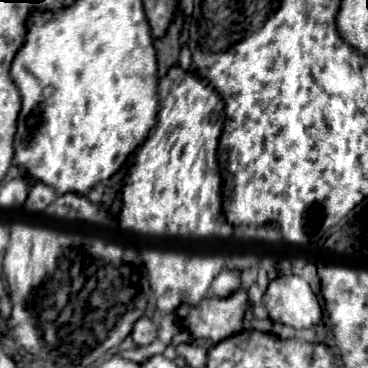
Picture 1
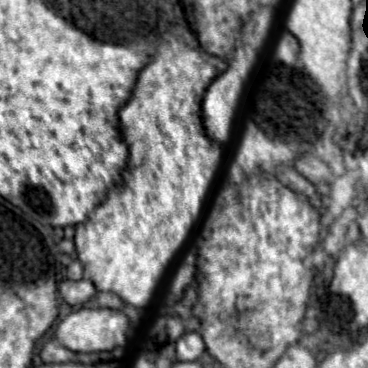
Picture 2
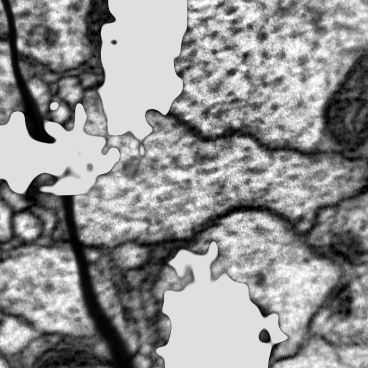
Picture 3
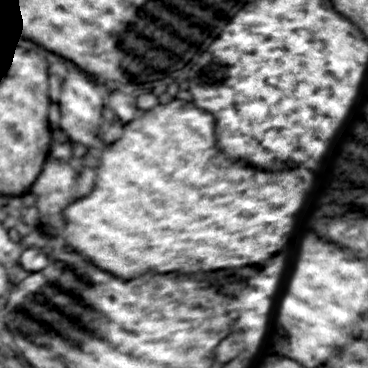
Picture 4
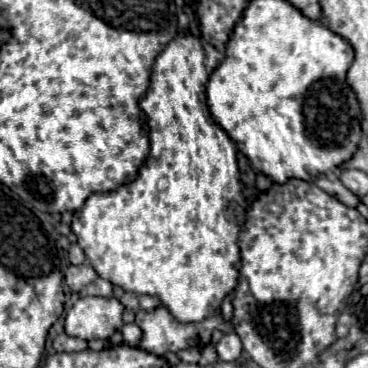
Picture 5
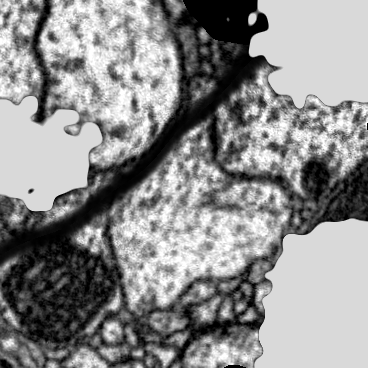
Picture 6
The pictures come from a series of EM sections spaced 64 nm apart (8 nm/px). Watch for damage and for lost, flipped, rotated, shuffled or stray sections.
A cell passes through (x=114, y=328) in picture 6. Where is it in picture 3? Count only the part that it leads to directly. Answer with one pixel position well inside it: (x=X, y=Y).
(x=28, y=228)

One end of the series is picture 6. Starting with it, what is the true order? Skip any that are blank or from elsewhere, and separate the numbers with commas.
6, 1, 4, 5, 2, 3

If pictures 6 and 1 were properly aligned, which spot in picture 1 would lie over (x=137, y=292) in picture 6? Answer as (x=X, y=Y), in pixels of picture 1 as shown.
(x=167, y=287)

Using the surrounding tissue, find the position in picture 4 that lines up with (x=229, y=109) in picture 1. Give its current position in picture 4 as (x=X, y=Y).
(x=307, y=166)

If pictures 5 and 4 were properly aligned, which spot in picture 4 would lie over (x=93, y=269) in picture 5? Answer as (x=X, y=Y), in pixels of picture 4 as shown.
(x=131, y=120)

